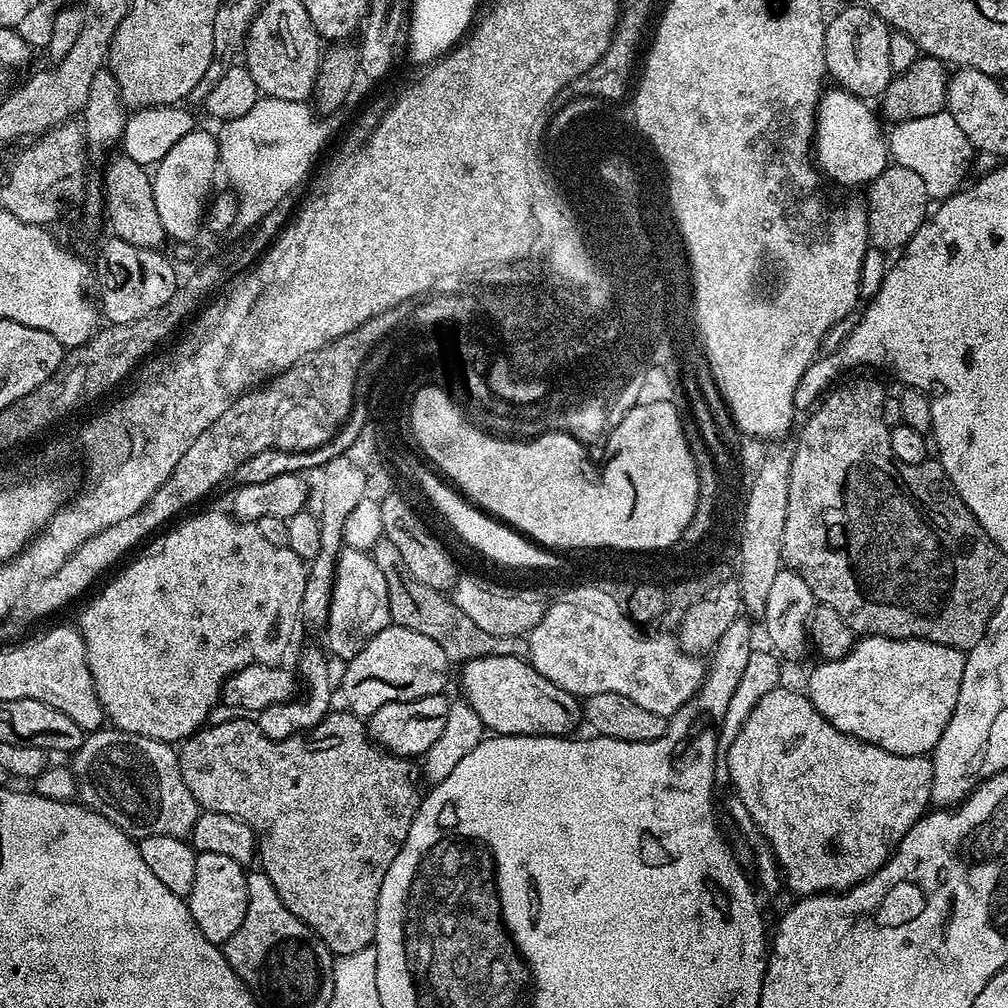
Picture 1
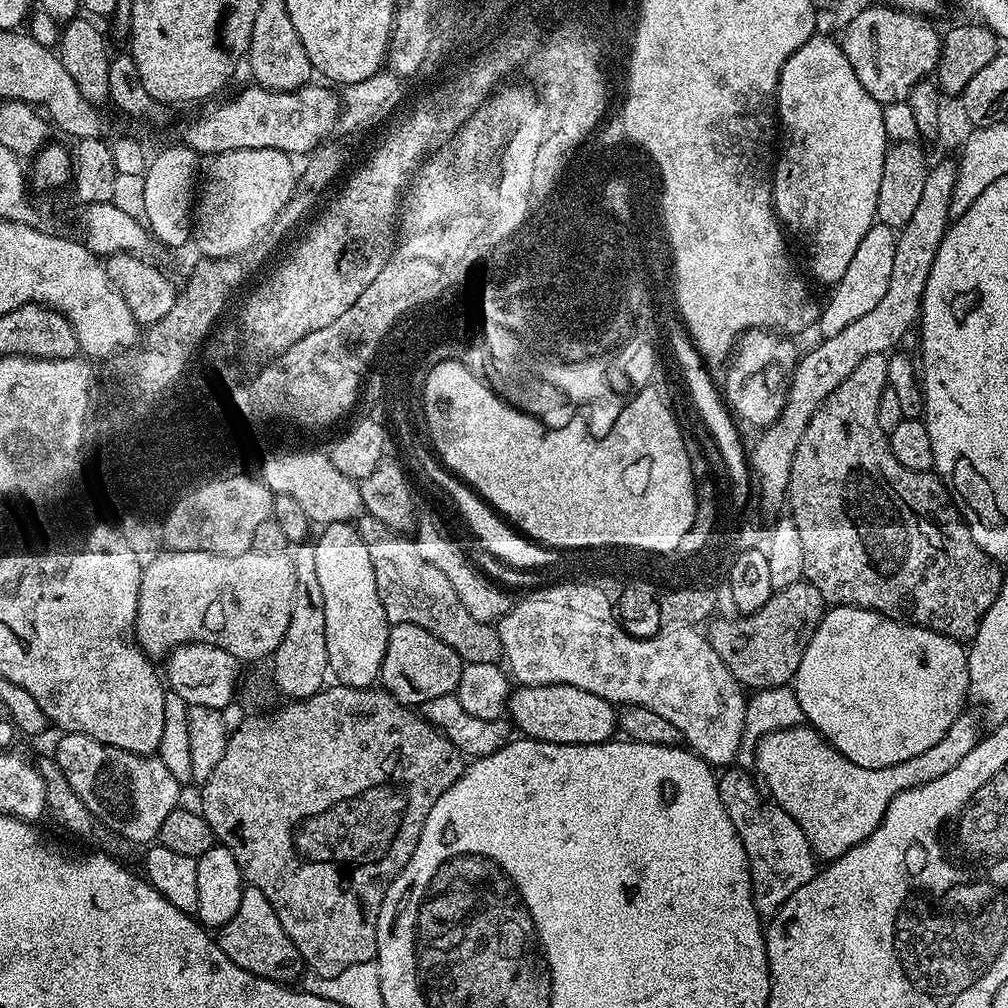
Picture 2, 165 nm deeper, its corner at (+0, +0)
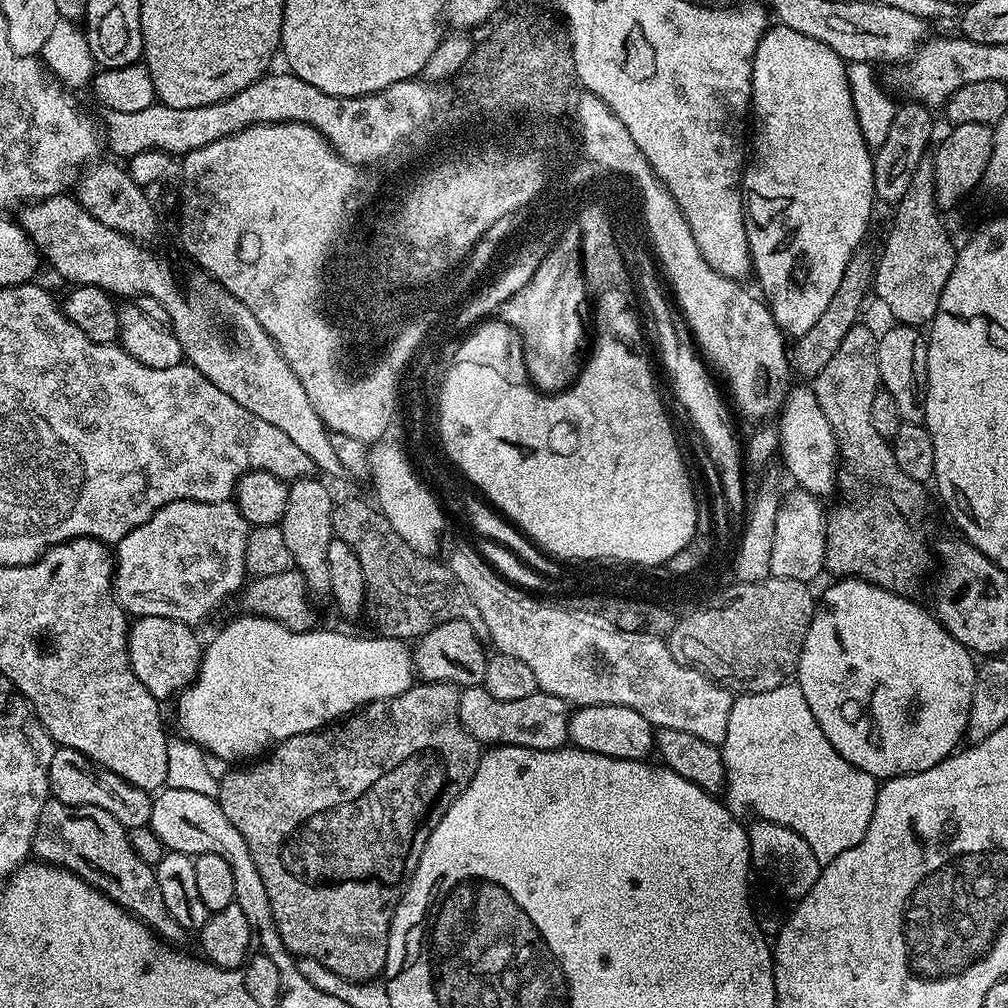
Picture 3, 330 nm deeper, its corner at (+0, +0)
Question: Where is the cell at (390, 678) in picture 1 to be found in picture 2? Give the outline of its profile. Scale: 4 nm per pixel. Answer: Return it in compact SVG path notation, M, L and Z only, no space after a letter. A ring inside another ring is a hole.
M413 624L391 625L388 634L388 645L382 662L379 683L383 691L394 699L409 706L422 706L430 698L451 696L458 686L458 678L462 678L465 663L460 655L446 642L434 638L422 626Z

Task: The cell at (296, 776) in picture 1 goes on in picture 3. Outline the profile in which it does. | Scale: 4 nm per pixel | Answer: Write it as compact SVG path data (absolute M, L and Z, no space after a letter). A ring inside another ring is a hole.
M429 680L416 682L402 694L389 700L375 700L372 704L365 704L339 722L333 722L316 732L286 738L263 758L247 766L233 767L219 780L218 799L222 814L226 814L226 818L234 822L238 834L246 838L246 846L250 848L254 866L258 866L258 874L262 874L262 883L266 885L266 894L270 897L270 910L276 919L274 932L280 935L281 942L293 952L293 957L318 962L326 966L326 970L347 980L372 982L383 973L392 915L412 881L414 870L422 858L422 850L426 850L426 842L434 826L438 826L442 814L446 814L446 810L460 797L462 790L470 786L470 778L474 778L474 770L478 770L482 745L460 725L459 701L460 689L454 684Z

